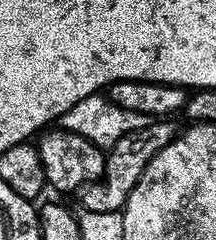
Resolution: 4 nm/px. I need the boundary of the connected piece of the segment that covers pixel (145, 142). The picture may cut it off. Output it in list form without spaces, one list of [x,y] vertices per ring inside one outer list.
[[[154,119],[151,120],[148,127],[144,127],[140,131],[132,131],[128,135],[116,139],[116,143],[109,146],[108,152],[105,154],[106,170],[102,177],[81,190],[81,208],[93,213],[116,213],[122,210],[126,205],[128,195],[132,195],[132,187],[136,187],[136,183],[140,183],[140,175],[144,175],[144,167],[148,167],[152,155],[156,155],[156,151],[168,147],[168,143],[174,141],[176,136],[174,123],[170,119]]]

